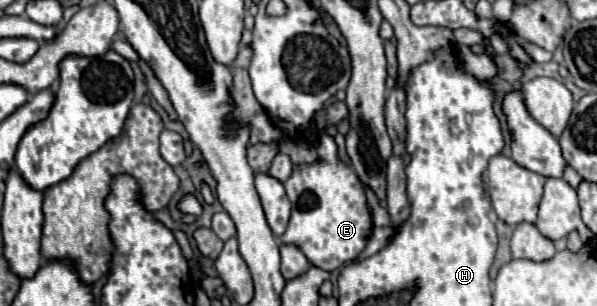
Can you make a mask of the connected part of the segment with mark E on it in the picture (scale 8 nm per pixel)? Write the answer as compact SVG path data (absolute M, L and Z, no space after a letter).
M318 133L318 159L314 163L294 165L292 175L284 181L292 201L292 217L280 243L296 243L308 261L324 271L334 271L348 261L354 261L366 247L372 233L372 215L366 205L366 195L354 169L338 157L338 145L332 135Z

